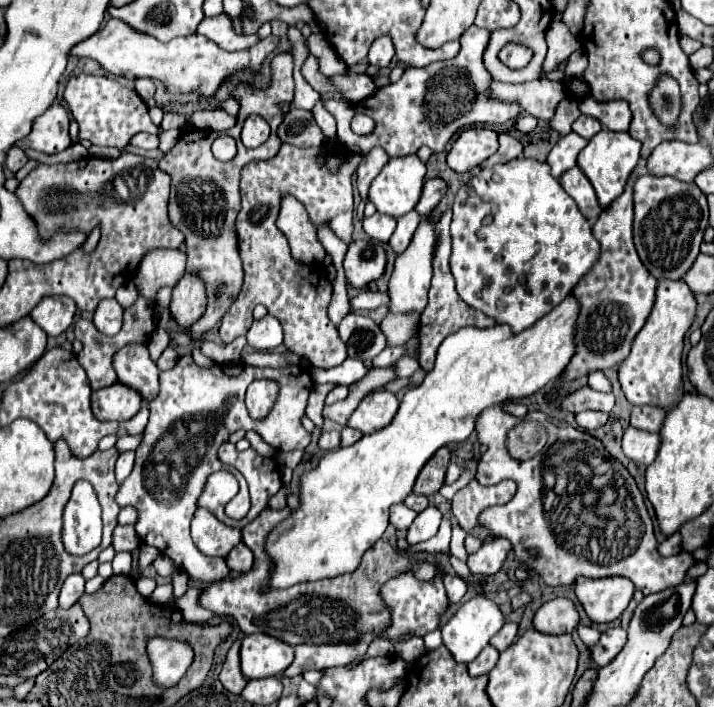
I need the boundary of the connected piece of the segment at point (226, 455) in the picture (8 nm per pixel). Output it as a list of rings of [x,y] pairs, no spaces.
[[[231,442],[221,444],[219,460],[223,464],[235,466],[245,476],[245,480],[249,484],[249,492],[251,492],[251,510],[243,520],[231,520],[225,514],[217,514],[217,518],[227,526],[243,528],[253,518],[257,518],[257,514],[261,514],[261,510],[265,510],[269,498],[279,492],[279,488],[281,488],[279,466],[273,458],[259,456],[253,448],[239,452],[235,448],[235,444],[231,444]]]

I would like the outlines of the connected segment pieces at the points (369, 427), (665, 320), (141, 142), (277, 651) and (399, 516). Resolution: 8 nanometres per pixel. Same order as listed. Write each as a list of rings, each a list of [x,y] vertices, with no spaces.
[[[385,390],[371,392],[359,402],[357,410],[349,416],[347,426],[363,434],[377,432],[393,420],[393,416],[397,414],[397,408],[399,408],[399,400],[393,392],[385,392]]]
[[[661,280],[657,300],[647,324],[637,334],[629,356],[619,366],[619,384],[625,398],[635,406],[657,406],[671,410],[683,398],[683,340],[695,318],[695,298],[683,280]]]
[[[139,132],[131,138],[131,144],[133,146],[139,146],[139,148],[145,148],[145,150],[153,150],[153,148],[159,148],[159,136],[153,136],[153,134],[147,134],[147,132]]]
[[[249,634],[241,644],[241,670],[245,678],[281,676],[293,662],[293,646],[267,636]]]
[[[397,504],[397,506],[393,506],[393,510],[391,510],[391,524],[393,524],[397,530],[407,530],[407,528],[413,524],[415,516],[417,516],[417,512],[413,512],[411,508],[407,508],[405,504]]]

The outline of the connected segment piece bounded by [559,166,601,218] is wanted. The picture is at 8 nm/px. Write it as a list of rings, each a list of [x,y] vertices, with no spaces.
[[[579,166],[567,170],[559,180],[561,180],[563,190],[577,202],[585,218],[597,218],[601,214],[601,206],[597,202],[595,190]]]

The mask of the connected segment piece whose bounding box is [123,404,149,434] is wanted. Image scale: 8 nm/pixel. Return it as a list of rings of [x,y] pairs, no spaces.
[[[143,404],[141,410],[131,420],[127,420],[123,424],[125,432],[129,432],[129,434],[141,434],[145,430],[145,426],[147,426],[147,418],[149,418],[149,408],[147,408],[147,404]]]

